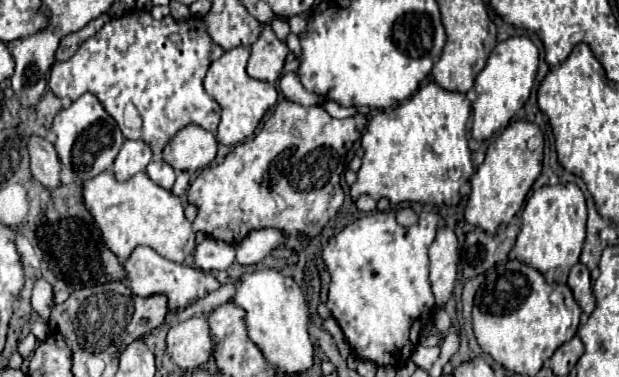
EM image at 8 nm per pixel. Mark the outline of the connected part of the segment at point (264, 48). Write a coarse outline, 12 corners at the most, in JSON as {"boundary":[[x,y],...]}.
{"boundary":[[264,28],[250,46],[250,78],[276,82],[288,46]]}

